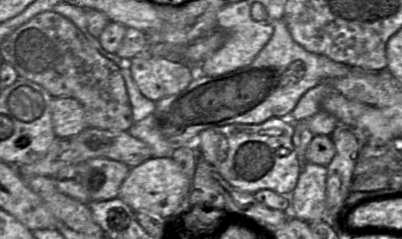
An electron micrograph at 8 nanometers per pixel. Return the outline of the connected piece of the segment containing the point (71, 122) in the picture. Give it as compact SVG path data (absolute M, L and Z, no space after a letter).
M56 97L51 102L52 126L57 138L77 135L88 128L83 105L71 97Z

